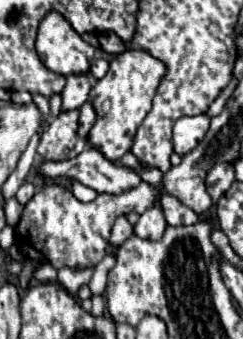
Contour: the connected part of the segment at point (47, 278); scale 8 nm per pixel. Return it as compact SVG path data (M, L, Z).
M49 263L40 264L33 273L33 278L40 282L55 282L57 280L57 270Z

